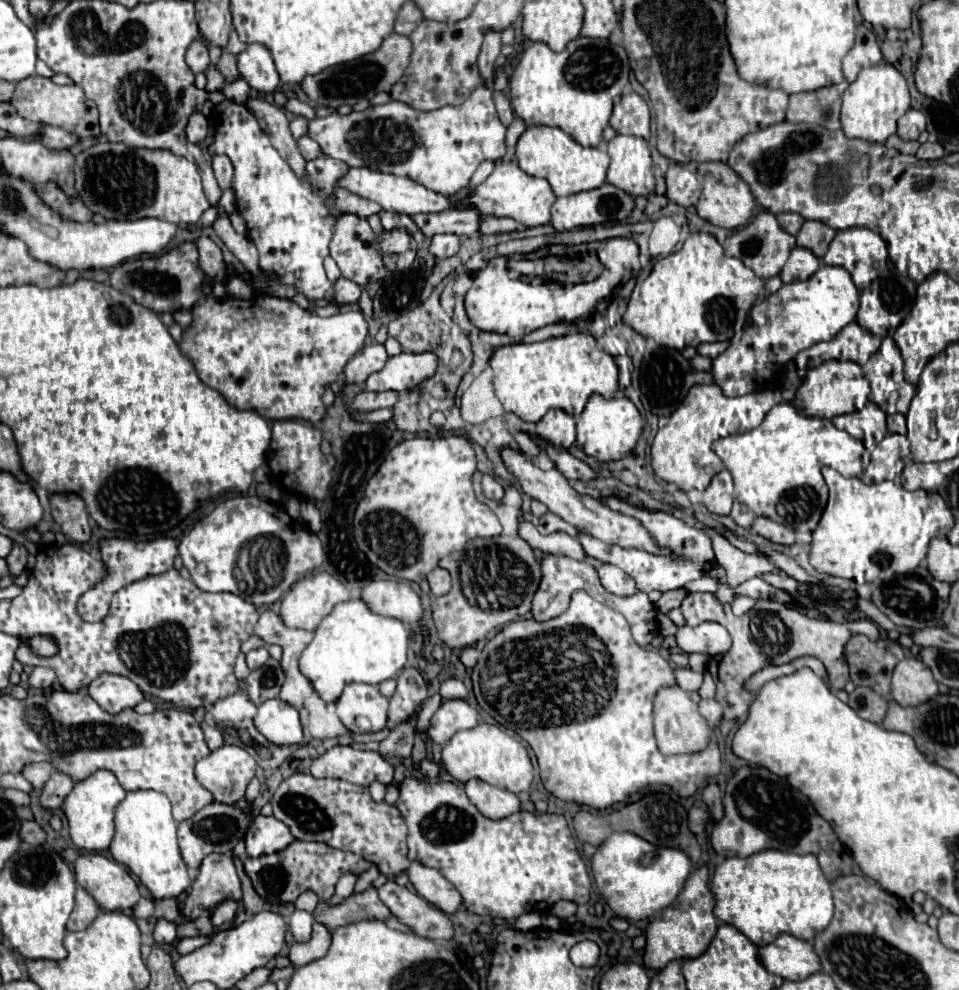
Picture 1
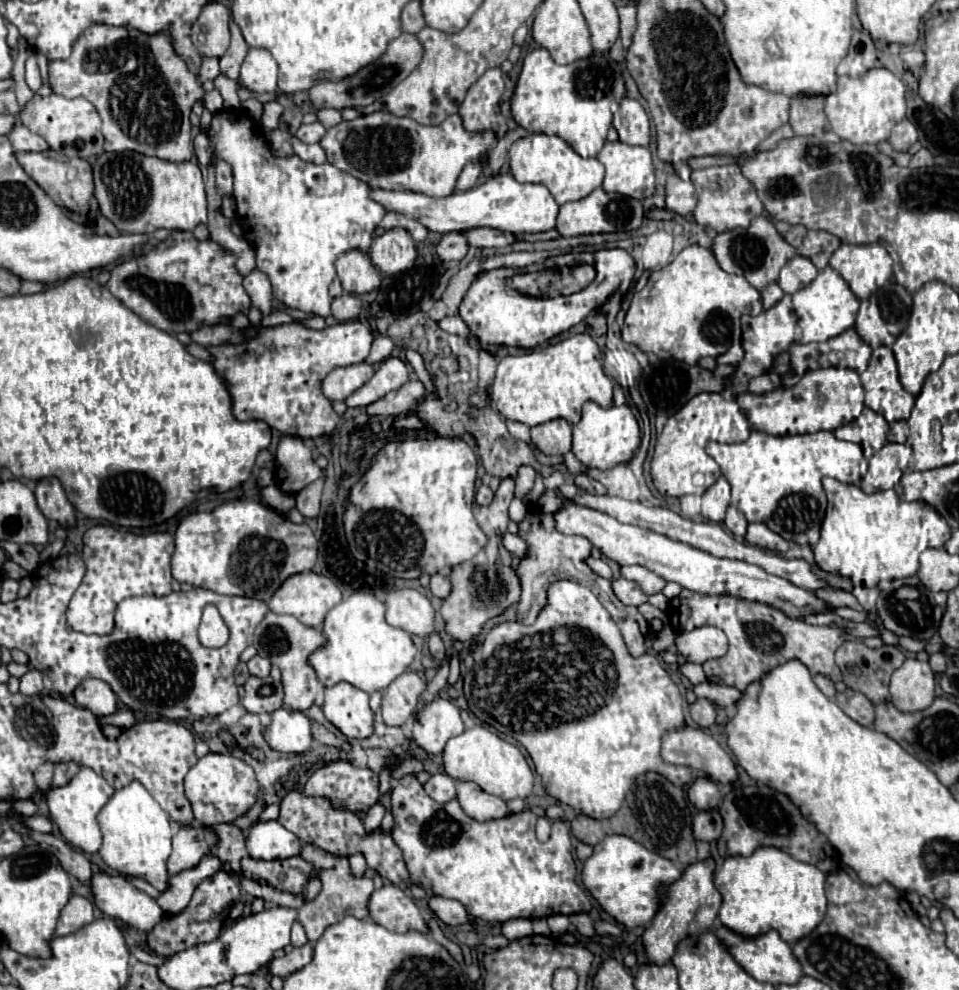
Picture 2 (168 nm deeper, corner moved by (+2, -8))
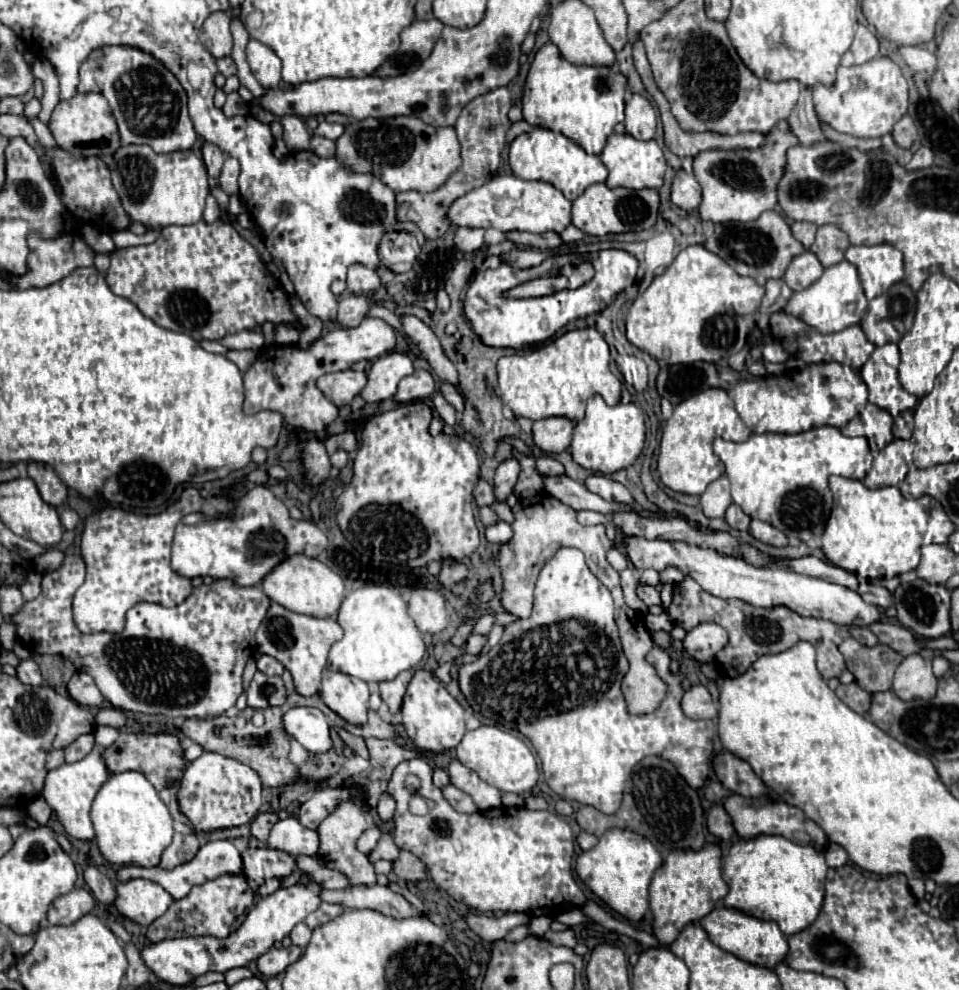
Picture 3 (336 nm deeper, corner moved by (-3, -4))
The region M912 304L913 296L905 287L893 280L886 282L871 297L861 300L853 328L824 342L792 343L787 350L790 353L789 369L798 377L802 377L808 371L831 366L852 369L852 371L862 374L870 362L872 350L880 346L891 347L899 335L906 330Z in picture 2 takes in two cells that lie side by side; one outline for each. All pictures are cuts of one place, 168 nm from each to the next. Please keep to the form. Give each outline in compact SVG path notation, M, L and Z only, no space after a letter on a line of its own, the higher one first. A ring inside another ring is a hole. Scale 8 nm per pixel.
M893 280L886 282L871 297L861 300L853 328L872 350L880 346L891 347L899 335L906 330L910 320L912 304L913 296L905 287Z
M855 328L824 342L792 343L787 351L790 353L789 369L798 377L808 371L831 366L862 374L872 356L872 348L859 337Z

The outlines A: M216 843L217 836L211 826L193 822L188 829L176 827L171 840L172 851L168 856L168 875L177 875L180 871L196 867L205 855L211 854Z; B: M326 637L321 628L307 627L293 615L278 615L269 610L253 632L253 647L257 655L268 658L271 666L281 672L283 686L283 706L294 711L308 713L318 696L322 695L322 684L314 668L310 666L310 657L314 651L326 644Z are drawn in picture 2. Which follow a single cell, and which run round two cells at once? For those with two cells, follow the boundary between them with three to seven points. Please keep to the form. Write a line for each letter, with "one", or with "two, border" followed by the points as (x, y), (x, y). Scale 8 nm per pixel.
A: one
B: one

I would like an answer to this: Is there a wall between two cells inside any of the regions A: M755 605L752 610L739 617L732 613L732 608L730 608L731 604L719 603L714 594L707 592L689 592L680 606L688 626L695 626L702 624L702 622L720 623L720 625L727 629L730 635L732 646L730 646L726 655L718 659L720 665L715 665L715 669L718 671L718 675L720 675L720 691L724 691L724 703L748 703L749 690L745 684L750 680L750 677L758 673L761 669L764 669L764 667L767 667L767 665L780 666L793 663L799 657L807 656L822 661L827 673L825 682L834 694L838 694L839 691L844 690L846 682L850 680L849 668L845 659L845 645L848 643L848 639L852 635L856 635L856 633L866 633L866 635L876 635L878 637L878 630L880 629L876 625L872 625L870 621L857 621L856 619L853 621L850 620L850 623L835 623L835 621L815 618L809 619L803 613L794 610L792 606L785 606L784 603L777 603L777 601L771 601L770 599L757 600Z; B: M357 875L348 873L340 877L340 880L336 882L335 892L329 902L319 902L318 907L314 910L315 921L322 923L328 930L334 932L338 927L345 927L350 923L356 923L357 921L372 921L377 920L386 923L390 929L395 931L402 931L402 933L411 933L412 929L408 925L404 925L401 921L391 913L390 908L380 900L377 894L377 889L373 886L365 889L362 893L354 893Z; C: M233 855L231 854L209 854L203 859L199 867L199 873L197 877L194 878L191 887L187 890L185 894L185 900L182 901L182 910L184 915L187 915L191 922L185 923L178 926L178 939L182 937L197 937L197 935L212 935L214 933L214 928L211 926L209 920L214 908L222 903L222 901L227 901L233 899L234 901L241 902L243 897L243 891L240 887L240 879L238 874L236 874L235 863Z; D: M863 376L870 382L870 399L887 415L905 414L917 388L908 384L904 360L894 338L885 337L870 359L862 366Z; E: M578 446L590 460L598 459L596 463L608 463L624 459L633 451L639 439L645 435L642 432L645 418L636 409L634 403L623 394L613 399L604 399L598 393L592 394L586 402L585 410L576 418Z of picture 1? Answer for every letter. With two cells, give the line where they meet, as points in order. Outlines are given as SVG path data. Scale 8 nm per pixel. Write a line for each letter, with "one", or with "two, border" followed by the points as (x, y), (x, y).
A: one
B: two, border (354, 893), (338, 904), (328, 904)
C: one
D: one
E: one

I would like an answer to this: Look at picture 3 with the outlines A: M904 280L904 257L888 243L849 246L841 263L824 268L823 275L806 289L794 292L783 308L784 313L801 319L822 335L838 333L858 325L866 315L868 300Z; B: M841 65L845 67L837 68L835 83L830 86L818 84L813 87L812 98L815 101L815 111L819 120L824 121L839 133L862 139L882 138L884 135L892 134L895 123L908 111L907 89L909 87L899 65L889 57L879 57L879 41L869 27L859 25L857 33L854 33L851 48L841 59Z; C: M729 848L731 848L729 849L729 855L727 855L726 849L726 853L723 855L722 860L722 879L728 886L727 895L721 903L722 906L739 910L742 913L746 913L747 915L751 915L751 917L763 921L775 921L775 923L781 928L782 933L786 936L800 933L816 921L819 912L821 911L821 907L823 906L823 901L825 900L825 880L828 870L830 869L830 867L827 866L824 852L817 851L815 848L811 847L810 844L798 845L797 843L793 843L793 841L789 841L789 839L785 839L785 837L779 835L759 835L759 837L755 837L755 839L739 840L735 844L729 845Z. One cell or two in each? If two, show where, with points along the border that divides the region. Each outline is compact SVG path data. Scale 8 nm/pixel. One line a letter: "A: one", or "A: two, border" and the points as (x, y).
A: two, border (844, 260), (846, 259), (855, 268), (867, 300)
B: two, border (878, 57), (876, 56), (862, 64), (845, 67)
C: one

